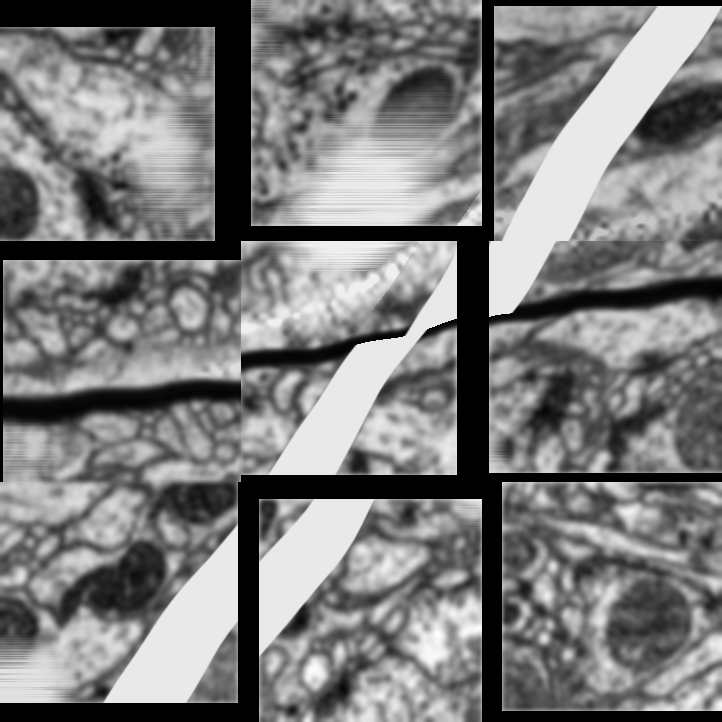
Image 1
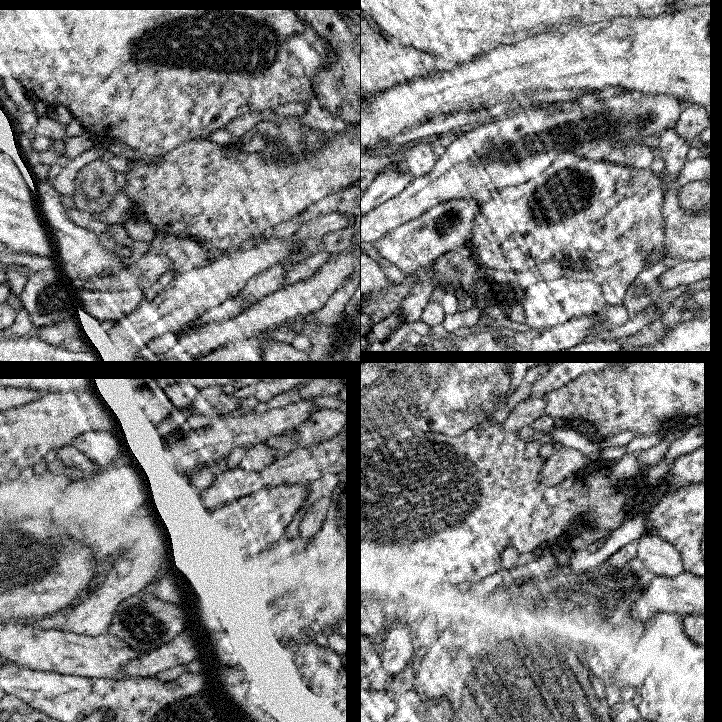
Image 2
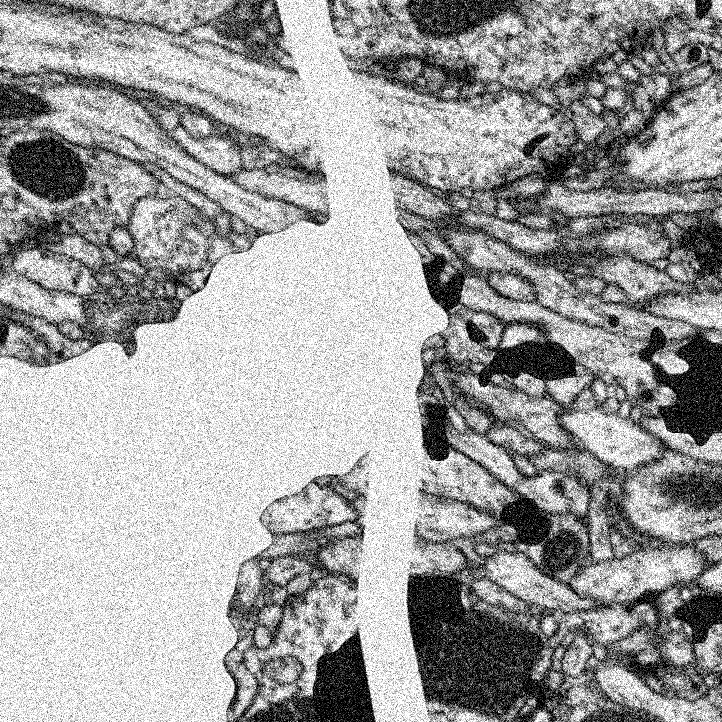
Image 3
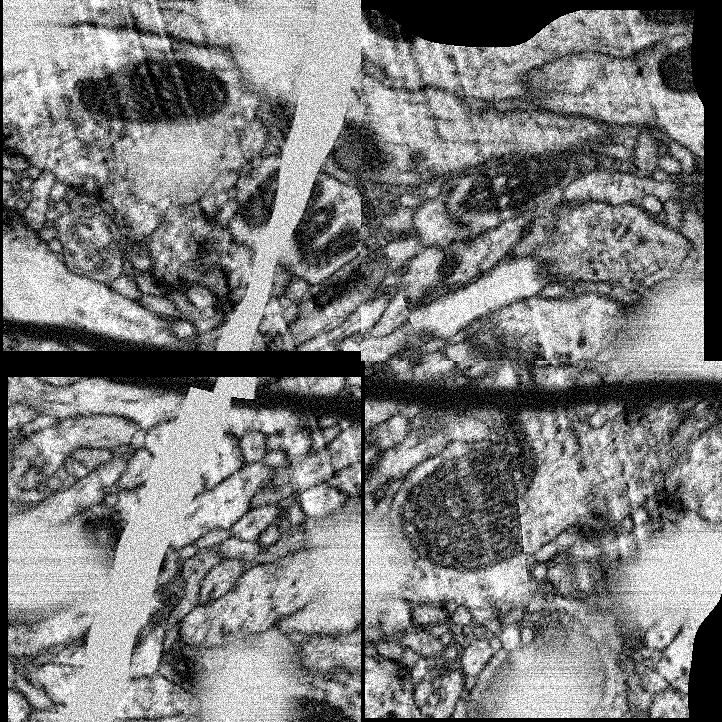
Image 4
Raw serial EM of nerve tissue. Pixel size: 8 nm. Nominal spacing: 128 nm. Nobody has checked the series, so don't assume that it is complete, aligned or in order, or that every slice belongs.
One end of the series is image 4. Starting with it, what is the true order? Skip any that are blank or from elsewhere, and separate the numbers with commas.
4, 2, 3, 1

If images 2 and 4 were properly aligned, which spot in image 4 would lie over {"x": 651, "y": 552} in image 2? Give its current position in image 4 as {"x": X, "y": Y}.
{"x": 685, "y": 512}

